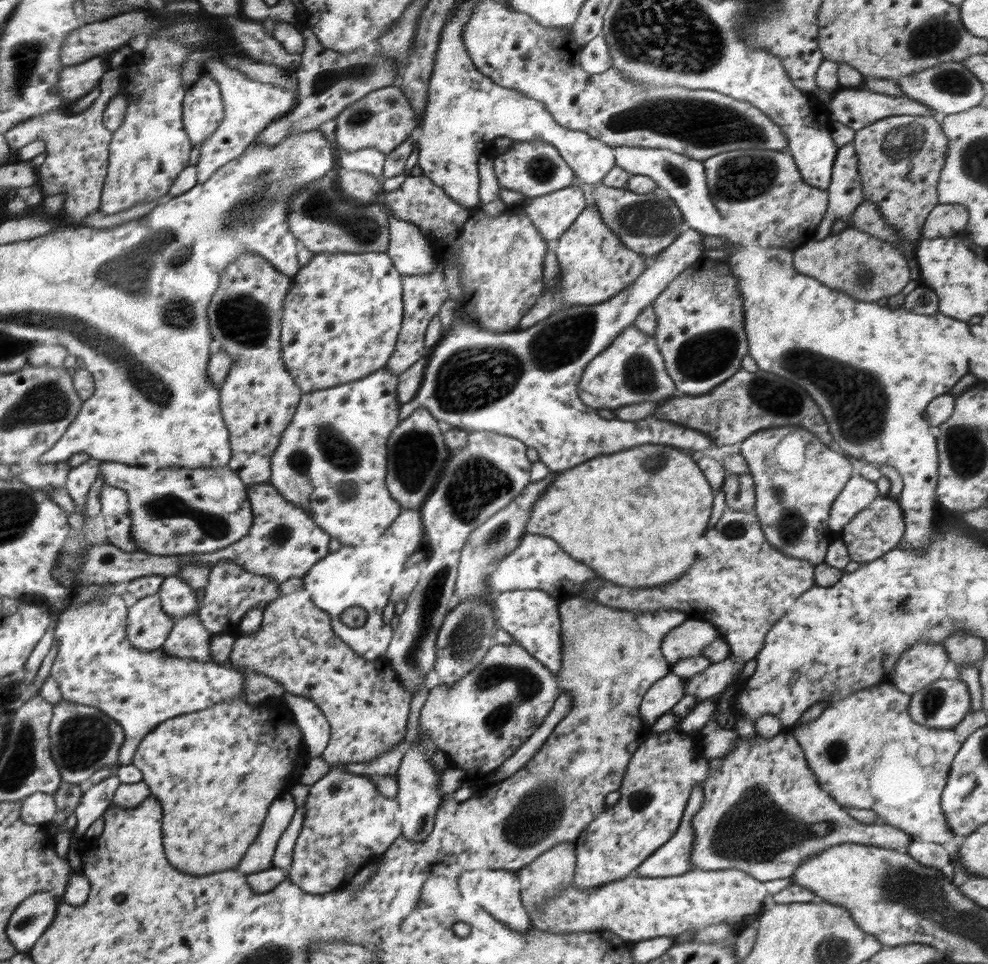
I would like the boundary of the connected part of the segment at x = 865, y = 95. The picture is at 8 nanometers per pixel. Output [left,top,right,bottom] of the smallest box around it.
[828,88,933,130]

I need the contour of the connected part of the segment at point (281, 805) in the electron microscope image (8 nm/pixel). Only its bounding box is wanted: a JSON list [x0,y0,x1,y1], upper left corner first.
[235,792,295,875]

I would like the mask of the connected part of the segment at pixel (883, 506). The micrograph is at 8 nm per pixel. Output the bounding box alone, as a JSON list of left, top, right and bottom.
[838,496,904,566]

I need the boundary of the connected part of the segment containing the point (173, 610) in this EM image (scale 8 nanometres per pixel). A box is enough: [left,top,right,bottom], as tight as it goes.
[157,575,199,620]

